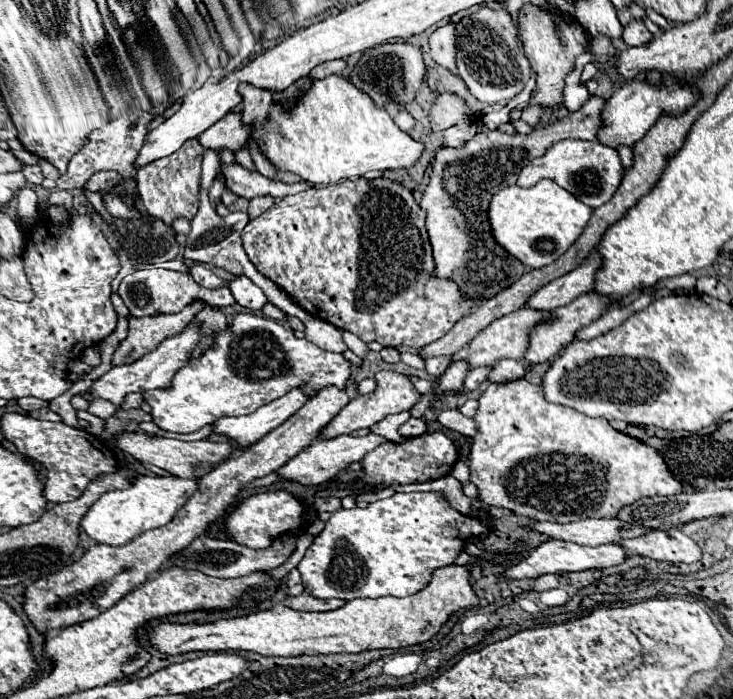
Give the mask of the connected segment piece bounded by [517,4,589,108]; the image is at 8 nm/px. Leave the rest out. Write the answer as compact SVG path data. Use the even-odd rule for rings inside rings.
M523 6L517 12L517 24L519 24L519 38L525 46L525 54L531 60L533 70L537 72L537 88L539 94L533 98L531 104L541 104L545 108L557 106L563 102L563 80L575 66L575 56L583 54L589 44L589 36L577 22L565 22L557 18L557 14L547 14L543 8L537 6ZM555 24L561 26L561 36L555 32Z

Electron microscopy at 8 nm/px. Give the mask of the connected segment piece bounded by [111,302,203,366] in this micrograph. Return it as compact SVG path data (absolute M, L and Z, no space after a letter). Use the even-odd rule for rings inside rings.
M191 302L189 306L185 306L179 314L161 314L155 318L129 318L129 336L119 344L119 348L113 352L113 366L121 366L121 364L131 364L135 360L139 360L141 356L149 354L151 350L155 350L155 346L159 346L159 342L163 342L169 336L175 336L179 332L183 332L193 316L201 310L203 302Z

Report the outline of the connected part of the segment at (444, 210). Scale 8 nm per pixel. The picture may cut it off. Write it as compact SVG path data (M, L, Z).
M591 96L581 110L571 112L545 128L535 128L531 134L509 136L499 130L479 132L461 148L437 150L429 184L421 198L421 208L427 212L427 232L433 246L435 274L439 274L439 278L453 278L469 298L491 298L499 290L511 286L525 272L525 266L511 258L491 238L487 222L491 196L497 190L515 184L523 166L533 158L543 156L555 142L567 138L595 140L603 106L603 98Z

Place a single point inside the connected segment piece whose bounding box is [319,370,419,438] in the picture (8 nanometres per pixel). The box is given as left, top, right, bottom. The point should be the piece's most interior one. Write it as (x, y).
(394, 393)

